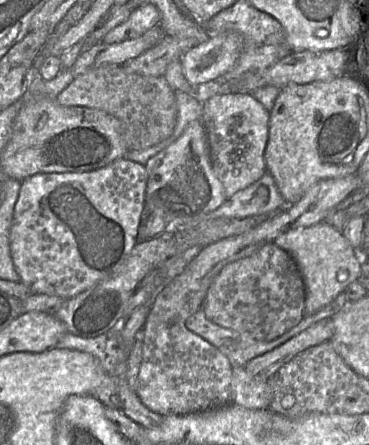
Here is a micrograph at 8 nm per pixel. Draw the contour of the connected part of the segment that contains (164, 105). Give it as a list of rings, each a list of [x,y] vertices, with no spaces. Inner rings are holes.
[[[111,64],[111,65],[102,65],[99,67],[92,68],[81,75],[77,76],[63,91],[61,91],[56,97],[55,100],[63,105],[63,106],[82,106],[82,107],[88,107],[93,109],[98,109],[105,111],[114,117],[116,117],[122,125],[122,136],[126,143],[126,146],[129,151],[135,151],[135,150],[145,150],[148,149],[164,139],[168,138],[176,125],[177,122],[177,102],[176,102],[176,91],[170,87],[168,84],[165,76],[158,76],[158,77],[152,77],[152,76],[142,76],[136,73],[127,72],[122,65],[119,64]]]

